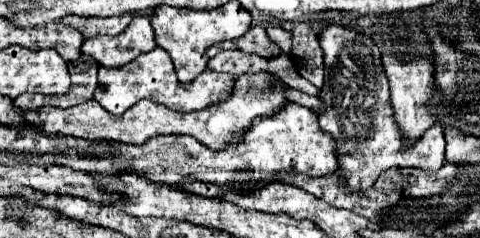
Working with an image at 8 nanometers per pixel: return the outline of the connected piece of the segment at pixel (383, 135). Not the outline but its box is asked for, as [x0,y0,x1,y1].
[320,25,444,193]

